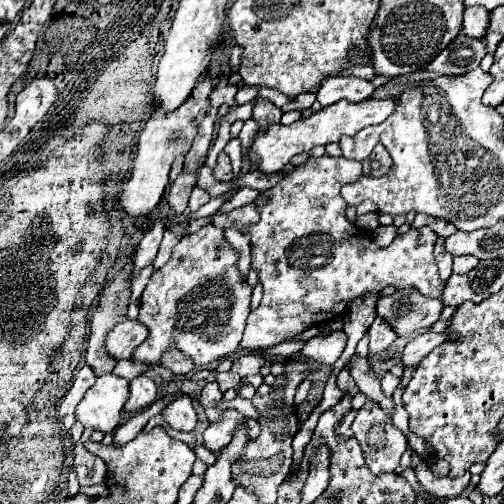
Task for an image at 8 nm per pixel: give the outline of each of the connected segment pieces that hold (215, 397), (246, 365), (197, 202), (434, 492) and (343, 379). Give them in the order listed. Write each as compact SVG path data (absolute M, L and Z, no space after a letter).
M215 380L207 382L205 388L201 390L201 406L209 408L209 406L217 406L219 400L223 398L223 392L219 390L219 384Z
M245 354L245 356L239 356L235 362L233 362L233 372L237 372L241 378L249 376L249 374L259 374L261 366L265 364L265 356L261 354Z
M195 188L193 192L191 192L191 200L189 200L189 210L191 212L197 212L199 210L199 206L203 206L203 204L207 204L209 202L209 194L203 190L203 188Z
M417 456L411 460L411 470L415 472L415 476L419 480L419 486L433 498L455 498L469 486L471 480L469 471L459 478L450 479L448 476L437 478L429 470L429 466Z
M348 363L347 366L337 375L337 386L343 392L348 392L350 389L356 387L356 383L350 375L350 366Z

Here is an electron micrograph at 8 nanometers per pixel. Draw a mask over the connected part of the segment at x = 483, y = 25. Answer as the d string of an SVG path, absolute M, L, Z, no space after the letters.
M473 6L465 8L465 20L463 20L463 32L473 38L483 38L489 28L489 12L485 8Z

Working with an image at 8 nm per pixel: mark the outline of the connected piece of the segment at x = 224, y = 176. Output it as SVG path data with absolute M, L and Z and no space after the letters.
M225 152L219 154L217 158L217 164L213 168L213 174L217 180L221 182L231 182L233 180L233 170L231 170L231 162L229 162L229 156Z

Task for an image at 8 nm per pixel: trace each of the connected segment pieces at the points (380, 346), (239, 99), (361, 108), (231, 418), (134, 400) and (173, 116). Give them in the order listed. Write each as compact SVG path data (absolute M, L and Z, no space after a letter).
M379 316L371 324L367 336L369 336L369 354L371 356L381 354L397 338L397 334L393 332L393 328L387 322L383 322Z
M245 85L237 91L237 94L235 96L235 103L237 105L242 105L247 102L250 102L257 97L258 92L258 86Z
M385 98L385 100L365 100L365 102L347 102L347 100L339 100L337 104L323 108L317 114L311 114L309 118L301 118L291 126L283 126L283 124L273 124L269 126L269 130L263 134L259 132L251 144L249 150L249 160L259 162L259 170L261 172L281 172L295 154L301 152L309 152L311 148L315 148L317 144L329 144L329 142L339 142L341 136L355 136L359 130L373 126L373 124L381 124L383 120L387 120L393 110L395 110L395 100L397 98Z
M225 410L223 418L217 420L215 424L209 424L209 428L205 430L203 434L203 444L215 452L215 450L221 450L225 448L229 442L231 442L231 436L235 434L235 428L239 424L237 420L237 410Z
M139 376L135 380L131 380L131 396L125 402L125 410L127 412L141 412L147 406L151 406L155 402L155 394L157 394L157 386L149 376Z
M203 78L191 96L181 104L175 112L159 112L155 110L145 128L139 134L139 150L135 156L135 168L129 176L129 180L123 182L123 194L121 194L121 206L129 216L143 216L149 214L161 200L167 182L169 182L169 170L173 164L173 158L179 152L189 152L193 138L197 134L197 126L203 120L203 116L209 110L209 94L213 90L213 80Z

